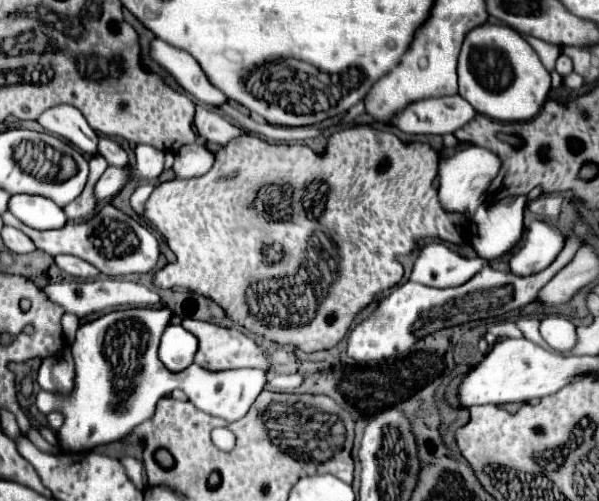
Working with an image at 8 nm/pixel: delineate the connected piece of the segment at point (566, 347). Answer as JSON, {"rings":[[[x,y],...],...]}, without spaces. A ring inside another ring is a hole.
{"rings":[[[550,314],[542,320],[540,334],[556,352],[570,352],[578,342],[576,326],[568,318],[556,314]]]}

